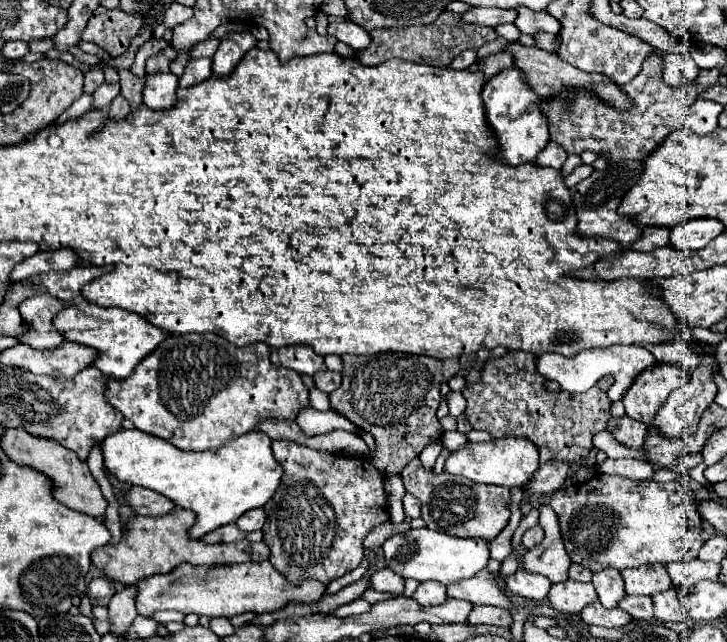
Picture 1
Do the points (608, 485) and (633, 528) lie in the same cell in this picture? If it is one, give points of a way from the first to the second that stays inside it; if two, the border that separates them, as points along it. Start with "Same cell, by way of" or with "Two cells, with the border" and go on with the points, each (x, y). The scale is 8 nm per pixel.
Same cell, by way of (620, 507)

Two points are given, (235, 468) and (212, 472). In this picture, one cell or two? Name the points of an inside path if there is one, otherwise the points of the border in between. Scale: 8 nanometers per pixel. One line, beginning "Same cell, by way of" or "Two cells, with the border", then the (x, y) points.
Same cell, by way of (227, 474)

